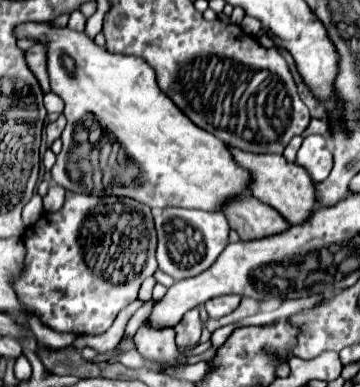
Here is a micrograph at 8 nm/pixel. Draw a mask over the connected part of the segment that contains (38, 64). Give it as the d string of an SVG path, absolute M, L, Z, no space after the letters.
M34 44L32 48L28 48L24 52L26 56L26 64L30 68L30 72L34 72L42 92L50 92L50 82L48 82L48 74L46 74L46 48L40 44Z

